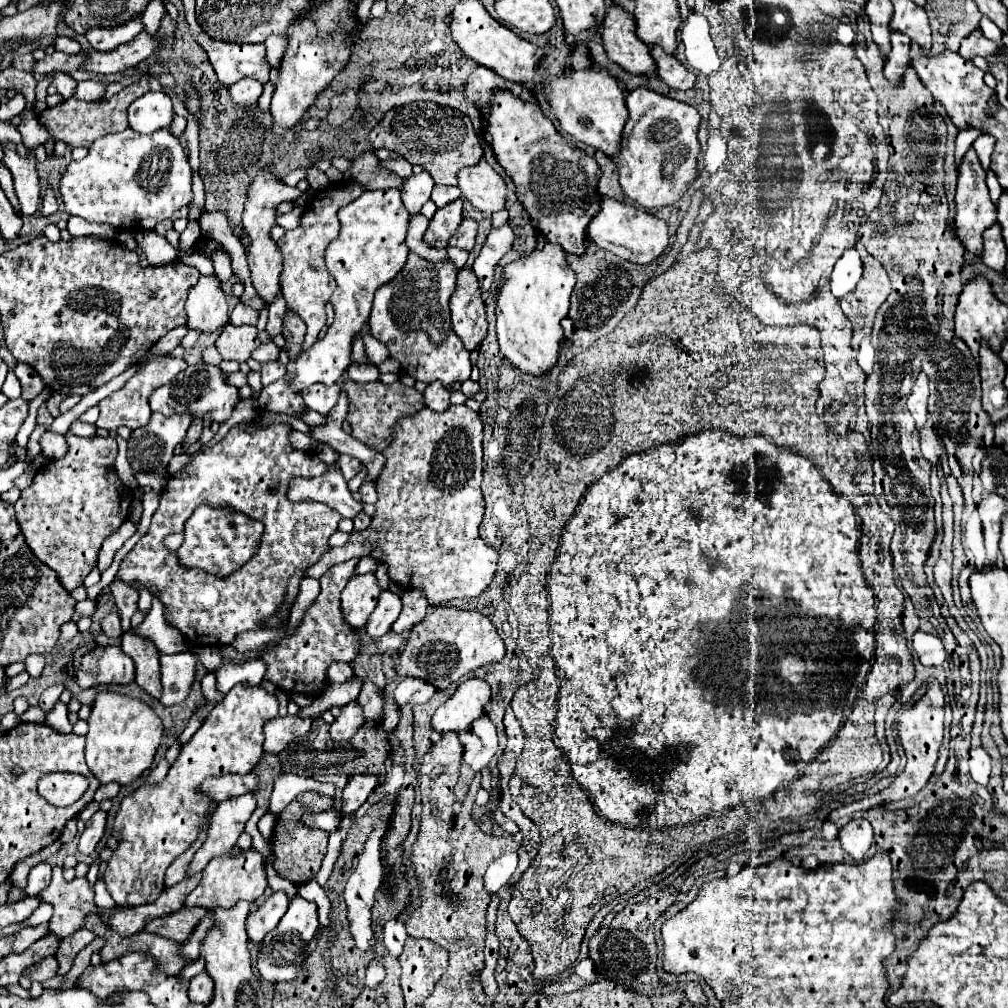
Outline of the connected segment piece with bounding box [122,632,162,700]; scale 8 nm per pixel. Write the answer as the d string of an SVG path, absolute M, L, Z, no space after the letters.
M126 632L122 636L122 650L136 662L136 684L158 700L162 694L162 684L156 646L144 636Z

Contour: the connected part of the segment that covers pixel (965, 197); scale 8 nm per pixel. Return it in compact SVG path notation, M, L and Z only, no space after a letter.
M970 148L964 156L964 162L960 164L960 176L958 176L958 188L956 188L956 216L954 216L954 232L956 238L964 246L964 266L970 266L976 262L976 258L982 256L982 232L996 224L996 206L990 200L984 170L978 162L978 156L974 148Z

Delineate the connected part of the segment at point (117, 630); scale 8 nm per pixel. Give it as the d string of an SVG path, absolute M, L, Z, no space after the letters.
M110 612L104 616L106 618L106 636L108 638L120 638L122 628L120 628L120 616L116 612Z

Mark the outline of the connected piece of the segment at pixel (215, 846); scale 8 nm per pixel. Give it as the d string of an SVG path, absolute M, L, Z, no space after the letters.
M242 794L218 802L216 810L212 810L208 838L202 844L202 848L194 854L194 860L190 864L190 874L202 870L212 858L230 852L238 836L244 832L244 826L254 810L256 810L254 794Z

